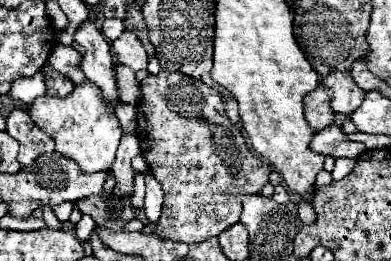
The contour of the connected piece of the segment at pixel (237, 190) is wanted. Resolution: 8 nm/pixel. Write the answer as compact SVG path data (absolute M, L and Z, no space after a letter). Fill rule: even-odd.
M161 70L157 76L147 76L141 84L141 104L137 104L137 134L141 140L141 154L149 164L149 172L159 180L165 190L163 212L157 222L155 234L179 242L199 242L219 236L231 224L239 222L241 198L245 194L259 194L269 180L271 168L245 144L243 134L229 122L225 114L223 96L203 82L181 72Z

